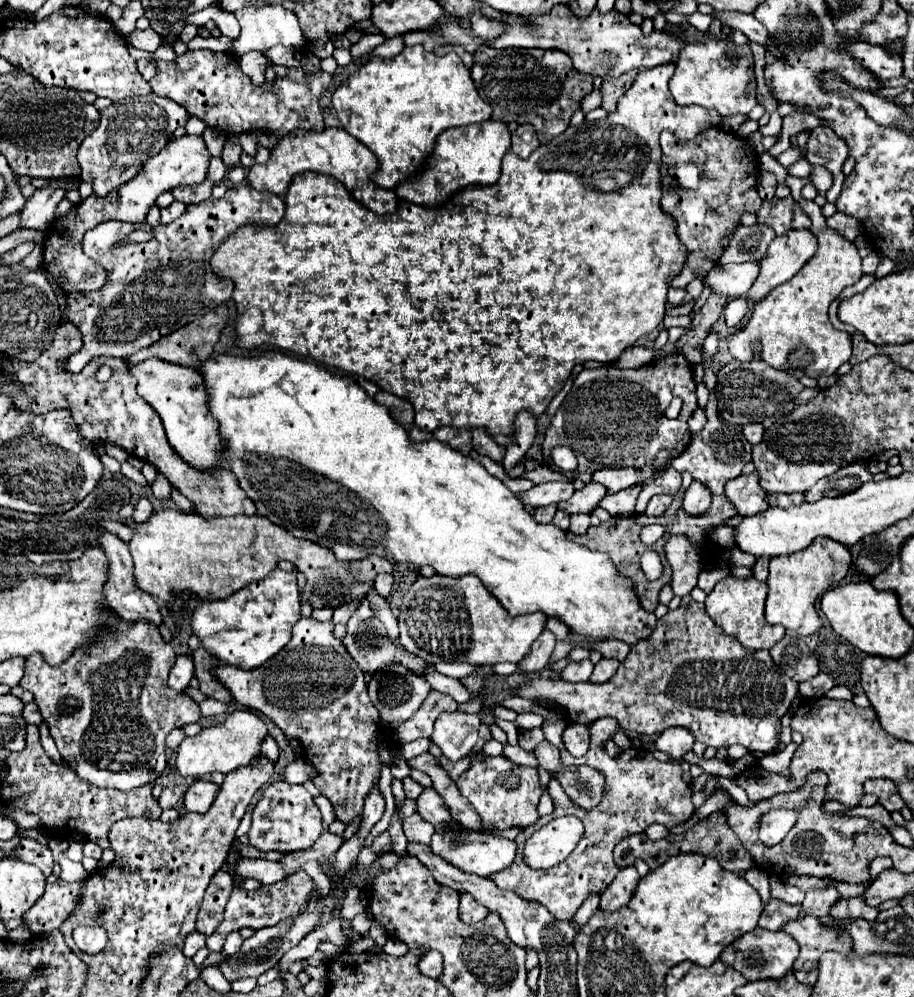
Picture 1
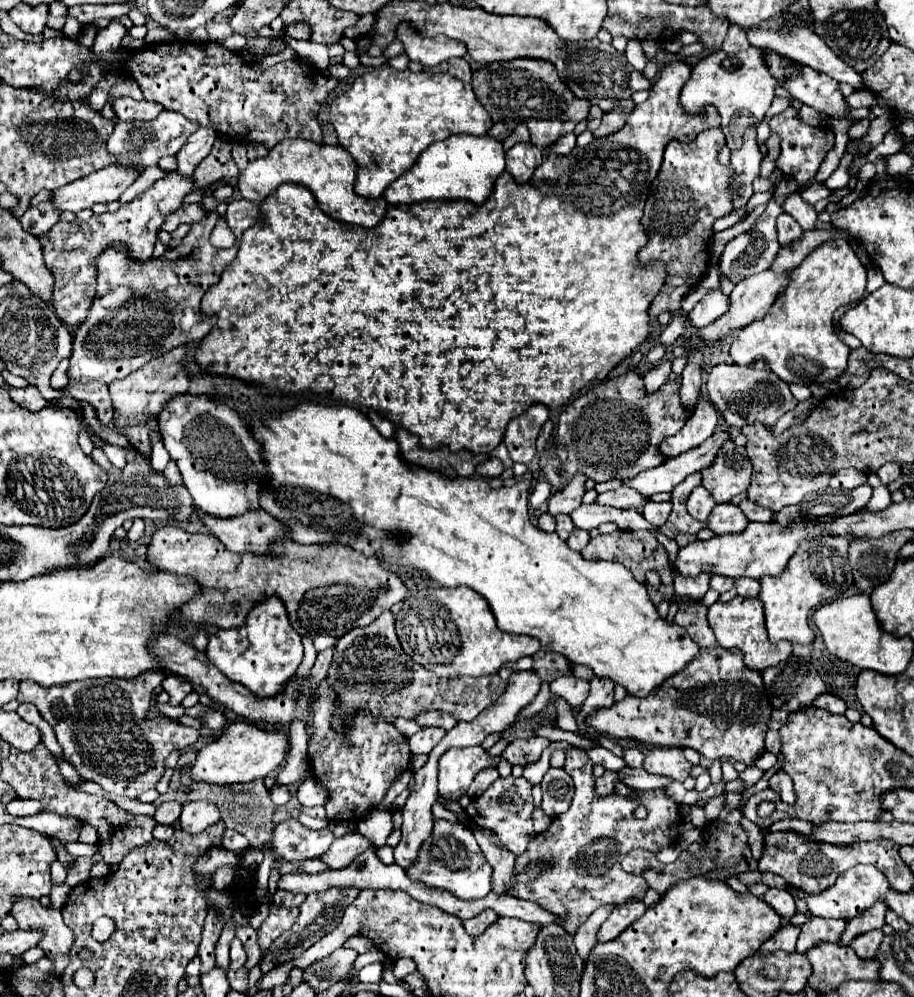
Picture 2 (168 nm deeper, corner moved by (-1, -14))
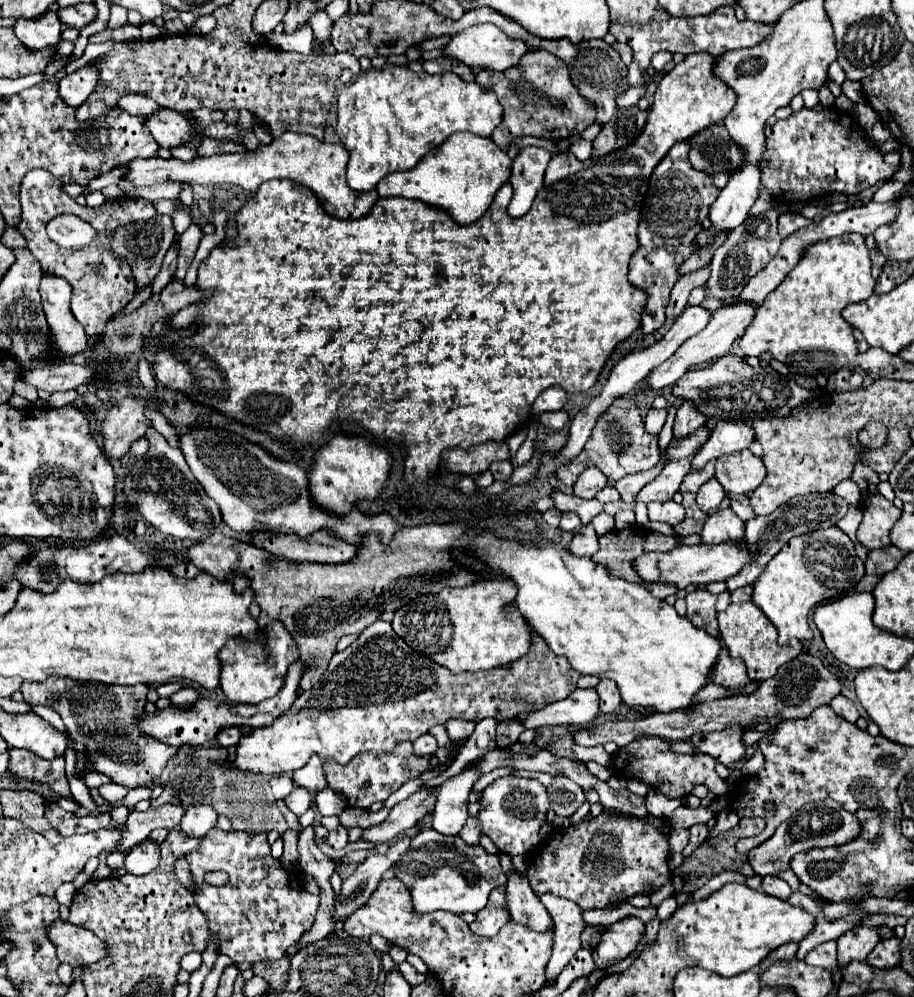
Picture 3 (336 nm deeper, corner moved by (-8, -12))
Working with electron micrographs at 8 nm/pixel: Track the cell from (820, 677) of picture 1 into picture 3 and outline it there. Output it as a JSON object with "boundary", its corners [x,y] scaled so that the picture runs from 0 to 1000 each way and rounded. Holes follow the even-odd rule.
{"boundary":[[[915,698],[910,704],[908,704],[908,708],[910,708],[910,712],[917,716],[917,718],[921,718],[921,720],[926,720],[928,724],[937,724],[939,722],[939,712],[937,712],[937,708],[928,702],[928,700],[923,700],[923,698]]]}

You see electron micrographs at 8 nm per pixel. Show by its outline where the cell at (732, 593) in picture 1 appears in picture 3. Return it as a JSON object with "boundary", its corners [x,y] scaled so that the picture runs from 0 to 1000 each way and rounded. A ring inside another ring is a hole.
{"boundary":[[[823,602],[807,604],[807,606],[801,604],[792,614],[786,616],[786,628],[788,628],[790,644],[799,652],[799,658],[812,660],[818,670],[818,678],[827,684],[834,684],[834,682],[847,678],[856,666],[871,660],[875,654],[880,654],[879,645],[871,640],[864,641],[858,648],[851,648],[851,644],[849,644],[851,634],[847,630],[847,626],[838,620],[838,616]]]}

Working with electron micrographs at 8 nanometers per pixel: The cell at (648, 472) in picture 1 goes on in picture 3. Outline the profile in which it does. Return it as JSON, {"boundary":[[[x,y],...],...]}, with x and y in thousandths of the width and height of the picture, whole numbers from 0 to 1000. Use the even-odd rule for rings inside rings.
{"boundary":[[[788,421],[781,427],[775,443],[757,459],[755,471],[761,473],[761,471],[770,469],[772,463],[777,463],[790,455],[810,453],[810,451],[818,449],[823,445],[823,441],[825,441],[825,433],[823,433],[823,427],[818,423],[814,423],[814,421]]]}

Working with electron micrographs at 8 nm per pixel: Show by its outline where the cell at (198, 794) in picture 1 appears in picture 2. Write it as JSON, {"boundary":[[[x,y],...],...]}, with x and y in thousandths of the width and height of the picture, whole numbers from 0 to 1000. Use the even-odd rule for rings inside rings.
{"boundary":[[[218,802],[218,804],[202,806],[200,814],[198,814],[198,820],[196,820],[198,832],[202,832],[207,837],[218,837],[224,830],[233,828],[235,824],[240,824],[240,812],[229,802]]]}

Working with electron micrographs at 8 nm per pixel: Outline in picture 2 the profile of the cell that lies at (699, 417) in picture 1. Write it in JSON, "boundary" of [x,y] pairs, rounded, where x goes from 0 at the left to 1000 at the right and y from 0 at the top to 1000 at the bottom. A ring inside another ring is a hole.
{"boundary":[[[767,397],[767,403],[765,403],[760,415],[752,419],[752,425],[741,435],[728,439],[721,445],[721,453],[728,459],[734,459],[734,457],[739,459],[743,455],[765,447],[767,443],[771,443],[782,433],[782,427],[784,427],[784,411],[780,409],[780,405],[776,401],[771,401]]]}

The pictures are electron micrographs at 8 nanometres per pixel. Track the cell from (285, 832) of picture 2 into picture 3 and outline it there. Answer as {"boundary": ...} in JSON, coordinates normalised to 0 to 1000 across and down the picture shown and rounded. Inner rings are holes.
{"boundary":[[[370,828],[368,832],[359,835],[359,839],[354,841],[359,849],[363,849],[365,853],[374,853],[379,847],[381,847],[381,835],[376,828]]]}

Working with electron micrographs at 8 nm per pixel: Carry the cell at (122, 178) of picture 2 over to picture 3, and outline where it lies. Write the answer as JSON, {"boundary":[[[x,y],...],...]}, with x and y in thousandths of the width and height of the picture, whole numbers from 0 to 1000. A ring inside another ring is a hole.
{"boundary":[[[311,132],[311,136],[269,154],[236,154],[228,158],[217,156],[210,162],[199,162],[193,158],[179,160],[175,156],[144,160],[140,164],[140,173],[131,181],[142,183],[147,187],[166,187],[184,181],[204,181],[208,185],[232,185],[232,187],[258,185],[271,193],[280,193],[287,183],[293,183],[300,179],[315,179],[339,189],[361,217],[370,221],[392,221],[403,217],[403,213],[414,201],[414,193],[411,191],[385,193],[385,189],[381,189],[379,185],[381,156],[383,152],[372,144],[357,144],[337,134]]]}

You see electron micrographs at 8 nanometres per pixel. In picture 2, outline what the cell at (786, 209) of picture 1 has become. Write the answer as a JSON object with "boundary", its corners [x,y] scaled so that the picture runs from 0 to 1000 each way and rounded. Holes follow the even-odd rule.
{"boundary":[[[854,215],[854,217],[850,219],[850,233],[852,233],[852,243],[854,243],[854,247],[861,247],[863,243],[876,239],[876,235],[879,235],[876,227],[874,227],[863,215]]]}

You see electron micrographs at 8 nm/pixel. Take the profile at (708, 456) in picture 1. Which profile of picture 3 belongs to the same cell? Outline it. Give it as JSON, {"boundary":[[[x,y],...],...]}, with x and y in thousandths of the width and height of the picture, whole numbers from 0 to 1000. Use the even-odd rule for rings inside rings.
{"boundary":[[[821,451],[788,457],[783,461],[783,481],[796,495],[818,495],[825,493],[838,477],[834,459],[825,457]]]}

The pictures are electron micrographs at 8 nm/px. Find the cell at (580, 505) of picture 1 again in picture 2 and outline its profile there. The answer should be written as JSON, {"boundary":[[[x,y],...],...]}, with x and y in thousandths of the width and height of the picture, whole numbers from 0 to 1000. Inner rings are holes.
{"boundary":[[[679,487],[677,491],[673,493],[660,493],[653,497],[653,506],[660,506],[660,508],[671,508],[671,510],[699,510],[701,506],[706,506],[706,497],[699,493],[699,491],[693,491],[688,487]]]}

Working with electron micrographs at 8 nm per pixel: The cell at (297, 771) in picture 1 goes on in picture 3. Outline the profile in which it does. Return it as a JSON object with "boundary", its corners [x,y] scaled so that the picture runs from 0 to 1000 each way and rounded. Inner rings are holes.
{"boundary":[[[354,790],[346,794],[344,808],[352,818],[363,818],[363,816],[372,816],[379,810],[379,802],[372,796],[368,796],[363,790]]]}

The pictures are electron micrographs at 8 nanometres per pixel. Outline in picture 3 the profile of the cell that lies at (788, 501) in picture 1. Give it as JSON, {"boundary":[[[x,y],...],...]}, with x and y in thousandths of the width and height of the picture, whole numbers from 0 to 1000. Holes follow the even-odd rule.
{"boundary":[[[816,495],[801,497],[801,512],[803,512],[814,524],[827,518],[827,516],[823,514],[823,510],[821,510],[821,504],[818,504],[818,497],[816,497]]]}

